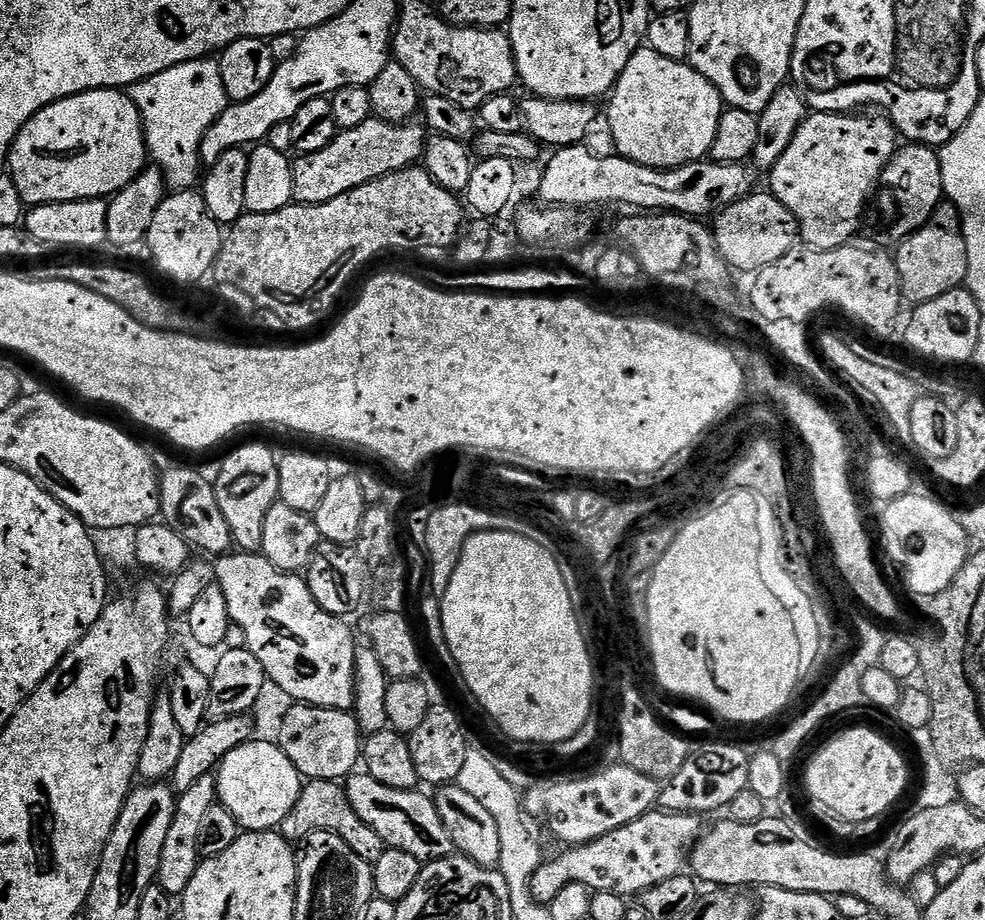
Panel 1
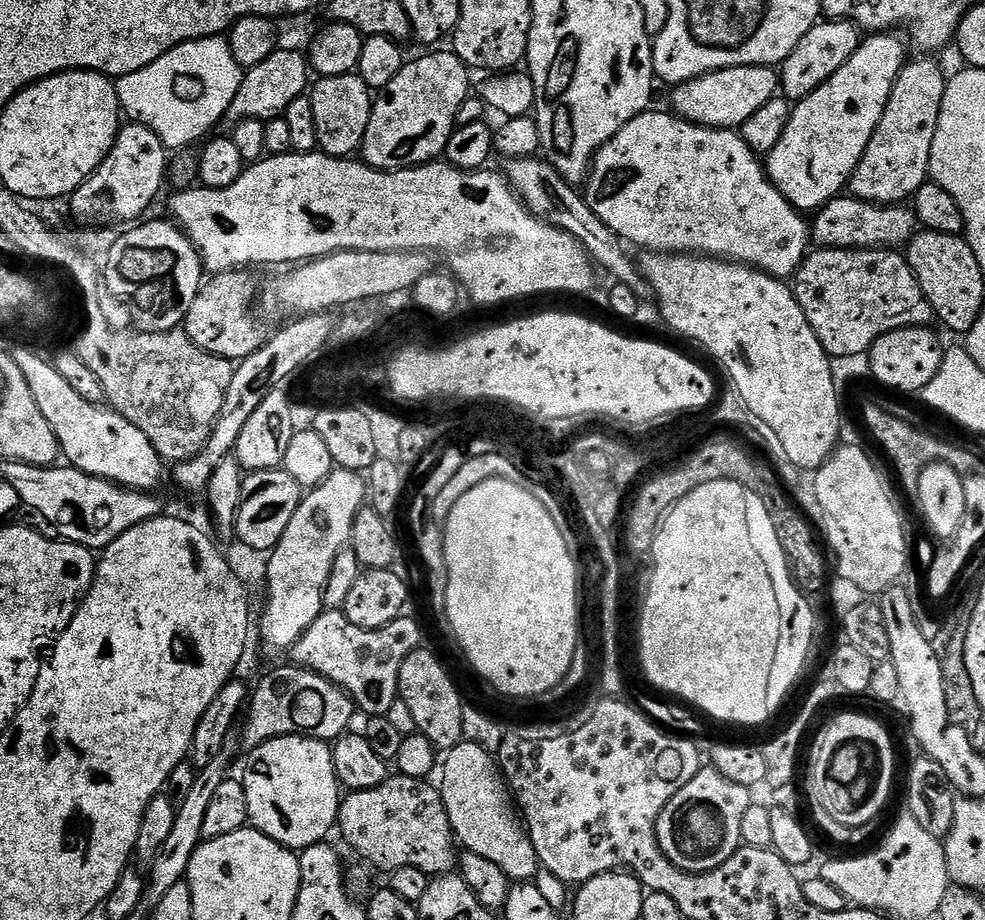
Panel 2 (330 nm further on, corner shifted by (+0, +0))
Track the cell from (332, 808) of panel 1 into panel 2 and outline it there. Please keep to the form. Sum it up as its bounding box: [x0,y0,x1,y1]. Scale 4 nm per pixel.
[338,774,458,878]

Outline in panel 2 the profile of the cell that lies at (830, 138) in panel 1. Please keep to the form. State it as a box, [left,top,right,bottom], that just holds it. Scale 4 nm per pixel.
[847,58,948,204]

